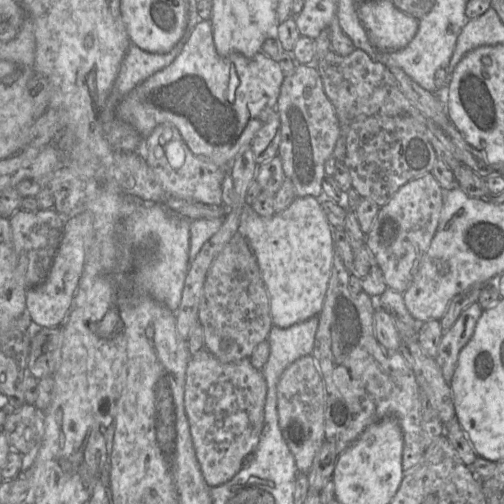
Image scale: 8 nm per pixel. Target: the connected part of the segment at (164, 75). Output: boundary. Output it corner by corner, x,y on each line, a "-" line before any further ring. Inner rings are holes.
201,20
196,24
174,60
139,84
119,102
116,107
116,116
122,122
134,127
142,138
146,138
161,124
173,125
194,155
209,158
217,166
228,168
229,173
229,167
240,149
251,145
255,134
268,118
270,111
275,109
284,77
279,64
263,52
258,52
250,58
239,53
232,53
227,57
219,56
214,46
211,23
209,20
-
231,66
235,68
239,82
234,100
229,102
227,90

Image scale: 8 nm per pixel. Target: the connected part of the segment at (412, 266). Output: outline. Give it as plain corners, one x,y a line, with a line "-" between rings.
426,173
401,186
391,199
379,208
366,235
365,244
373,253
387,288
404,293
412,283
420,261
436,233
444,193
435,177

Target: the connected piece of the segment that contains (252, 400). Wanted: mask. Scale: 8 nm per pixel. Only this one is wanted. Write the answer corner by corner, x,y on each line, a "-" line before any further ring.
203,348
190,357
185,379
185,412
192,437
195,457
209,488
231,480
241,469
242,461
257,447
264,422
266,383
261,372
255,369
250,359
224,364

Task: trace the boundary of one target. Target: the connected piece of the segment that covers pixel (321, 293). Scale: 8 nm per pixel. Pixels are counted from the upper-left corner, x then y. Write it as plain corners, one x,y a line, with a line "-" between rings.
296,197
286,209
271,217
259,216
246,204
238,232
247,240
258,263
269,294
272,324
288,328
318,316
331,276
334,242
332,227
317,198

